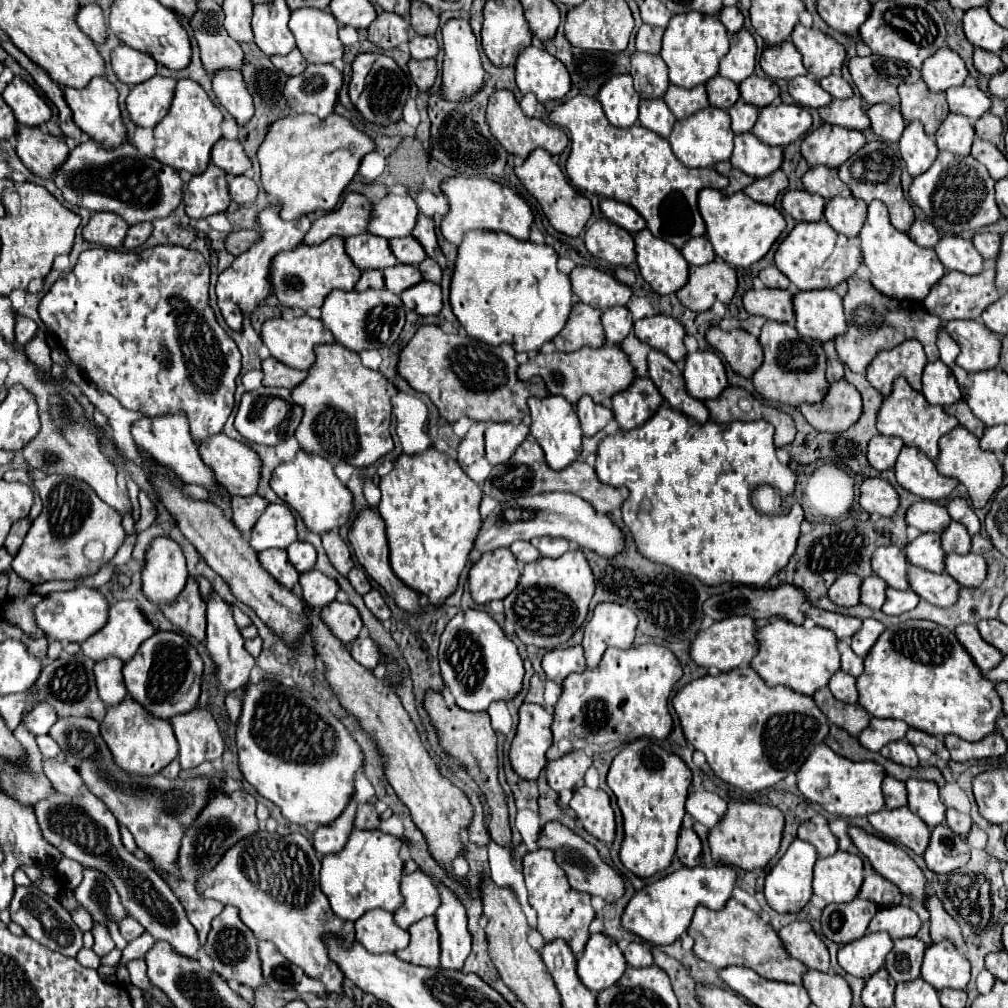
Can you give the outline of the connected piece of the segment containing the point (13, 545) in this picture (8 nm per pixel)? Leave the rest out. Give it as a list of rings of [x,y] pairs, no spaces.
[[[23,517],[23,519],[21,519],[21,521],[17,521],[17,525],[13,525],[13,529],[9,531],[7,541],[5,541],[5,549],[7,549],[11,555],[15,555],[15,553],[19,551],[21,543],[23,543],[23,539],[25,539],[27,531],[29,531],[29,527],[31,527],[29,517]]]

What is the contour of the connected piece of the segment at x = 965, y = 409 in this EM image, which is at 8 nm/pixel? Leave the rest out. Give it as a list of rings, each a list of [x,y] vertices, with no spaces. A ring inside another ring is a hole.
[[[957,401],[957,403],[949,405],[949,407],[945,407],[945,411],[947,411],[949,415],[957,417],[957,421],[959,421],[965,429],[969,429],[973,435],[977,435],[977,437],[983,435],[985,425],[981,425],[981,421],[977,421],[977,417],[973,417],[973,413],[971,413],[969,405],[965,405],[965,401]]]

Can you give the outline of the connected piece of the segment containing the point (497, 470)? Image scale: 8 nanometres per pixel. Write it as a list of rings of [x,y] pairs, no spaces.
[[[523,441],[515,455],[511,457],[511,461],[507,465],[497,465],[493,467],[489,479],[483,485],[483,493],[493,497],[499,503],[505,503],[507,499],[513,497],[523,497],[523,495],[535,495],[535,493],[545,493],[545,491],[569,491],[579,495],[581,499],[585,499],[587,503],[591,503],[599,513],[611,513],[613,509],[621,507],[623,501],[627,499],[627,489],[625,487],[611,487],[605,485],[597,479],[595,469],[589,467],[585,461],[573,461],[569,467],[565,467],[563,471],[553,471],[549,469],[549,465],[545,463],[543,457],[543,449],[535,443],[535,441]]]

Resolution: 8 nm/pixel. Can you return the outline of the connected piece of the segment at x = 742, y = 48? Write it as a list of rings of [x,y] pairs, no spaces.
[[[747,29],[737,31],[735,35],[731,35],[729,53],[721,59],[719,75],[727,77],[739,85],[741,81],[745,81],[747,77],[753,75],[755,55],[757,55],[757,45],[755,45],[753,35]]]

